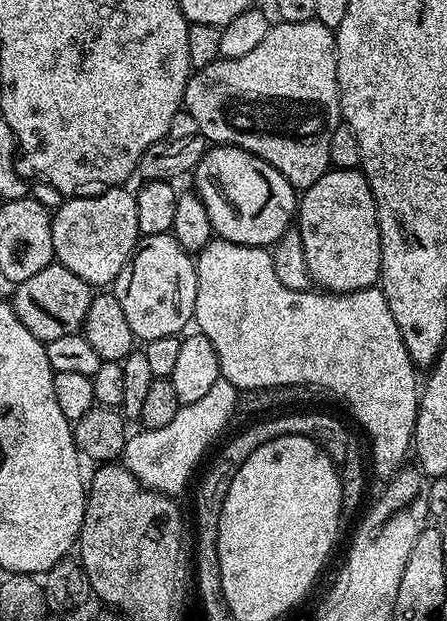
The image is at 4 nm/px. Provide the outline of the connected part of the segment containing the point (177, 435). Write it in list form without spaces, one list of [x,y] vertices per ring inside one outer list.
[[[221,377],[213,381],[213,386],[197,401],[182,404],[177,417],[173,417],[169,425],[152,431],[140,430],[140,435],[132,434],[121,456],[122,466],[128,467],[133,477],[137,477],[137,481],[149,490],[159,491],[162,495],[178,496],[178,491],[186,489],[199,458],[226,429],[235,407],[237,411],[240,399],[240,392],[229,380]]]

